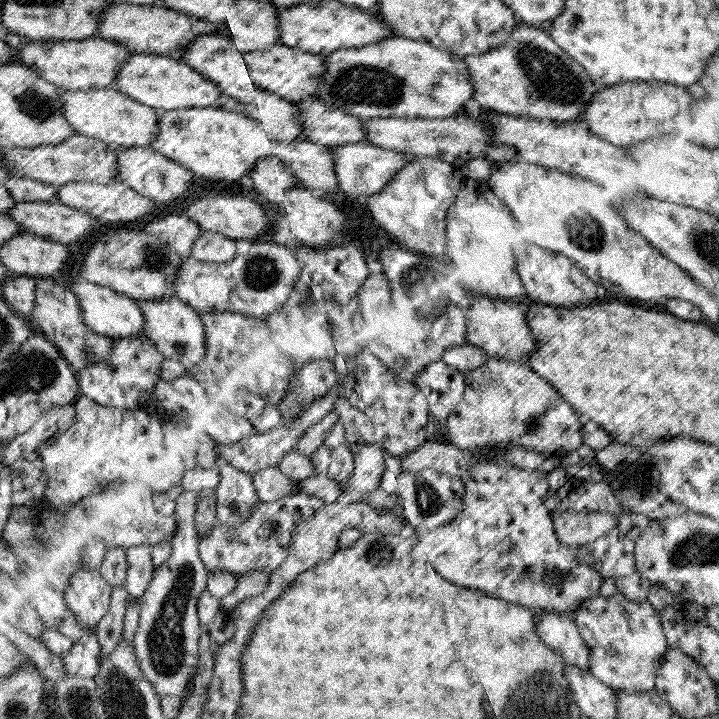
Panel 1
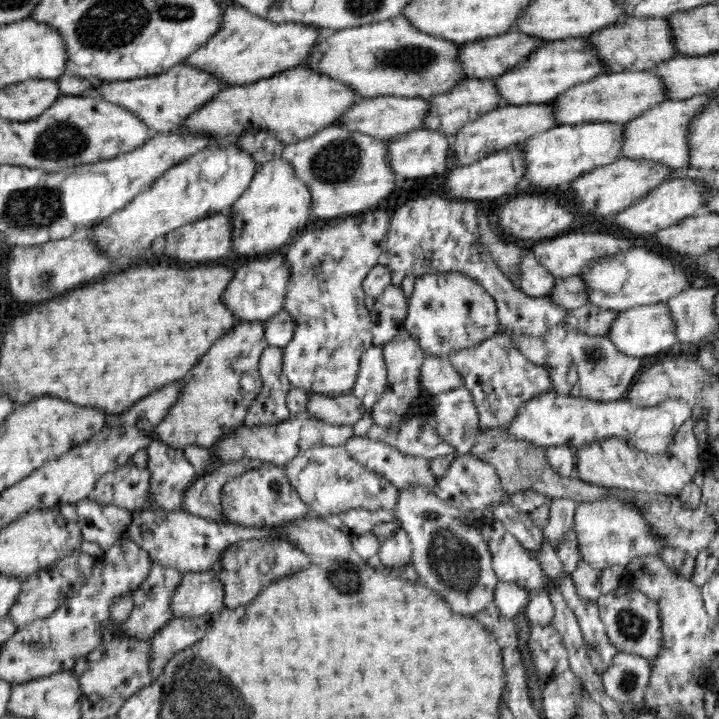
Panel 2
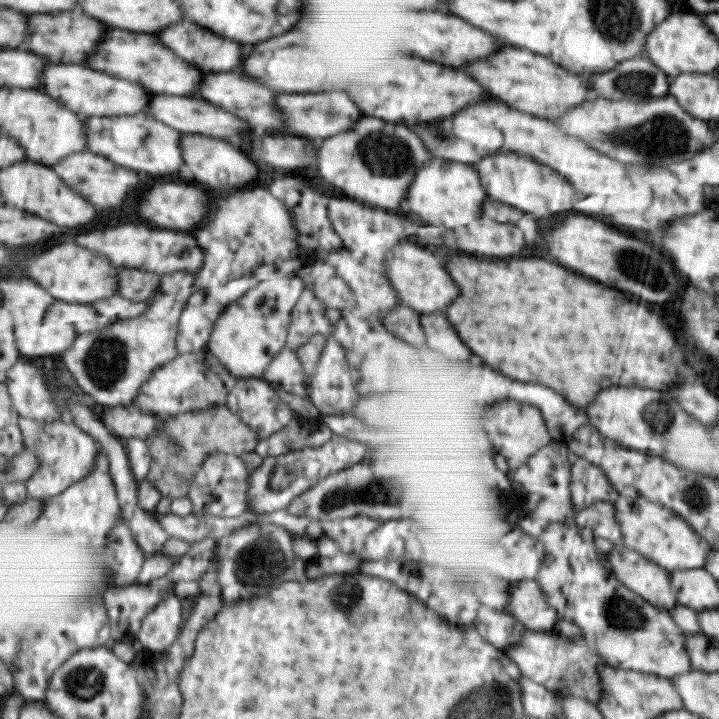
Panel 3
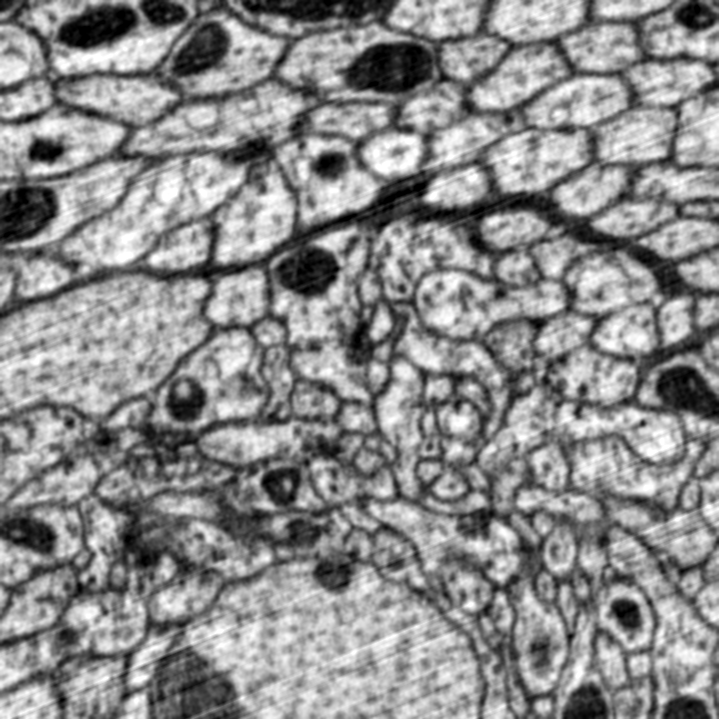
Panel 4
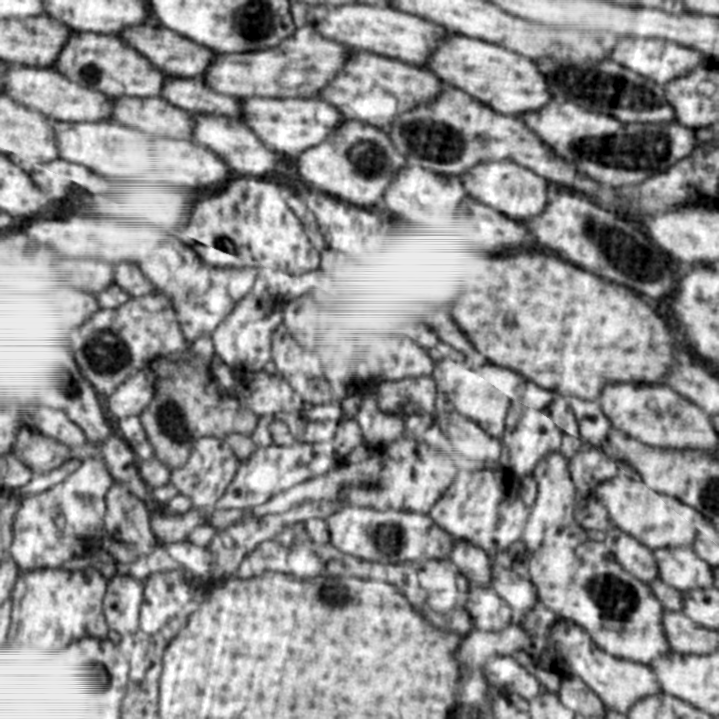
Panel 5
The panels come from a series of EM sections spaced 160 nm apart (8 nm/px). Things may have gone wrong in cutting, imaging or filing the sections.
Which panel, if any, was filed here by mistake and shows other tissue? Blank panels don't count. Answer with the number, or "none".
none

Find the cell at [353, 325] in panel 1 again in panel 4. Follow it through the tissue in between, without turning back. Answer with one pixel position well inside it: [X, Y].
[433, 354]

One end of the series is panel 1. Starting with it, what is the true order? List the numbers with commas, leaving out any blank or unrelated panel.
1, 4, 2, 3, 5

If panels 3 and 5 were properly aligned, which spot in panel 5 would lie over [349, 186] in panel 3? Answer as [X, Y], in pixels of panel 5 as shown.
[347, 195]

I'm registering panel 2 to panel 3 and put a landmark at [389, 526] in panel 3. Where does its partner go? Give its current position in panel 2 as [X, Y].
[315, 524]

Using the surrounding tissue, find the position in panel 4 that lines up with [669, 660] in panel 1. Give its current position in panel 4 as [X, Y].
[50, 639]

